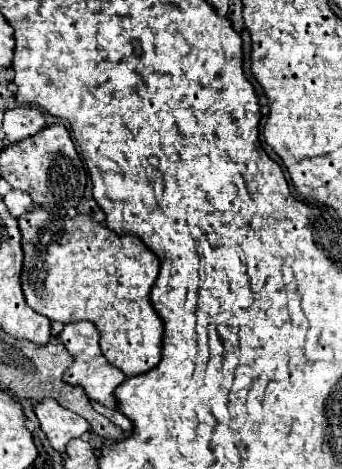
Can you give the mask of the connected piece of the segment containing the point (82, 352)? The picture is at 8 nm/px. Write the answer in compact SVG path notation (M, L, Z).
M71 322L65 326L65 330L61 332L59 336L65 344L65 348L69 350L69 354L75 358L73 366L63 374L63 380L71 386L81 386L89 400L95 400L95 402L101 402L103 406L107 408L117 408L117 398L115 398L115 390L117 386L125 380L123 372L117 370L115 366L111 366L105 356L101 354L101 348L99 348L99 330L91 324L91 322Z

